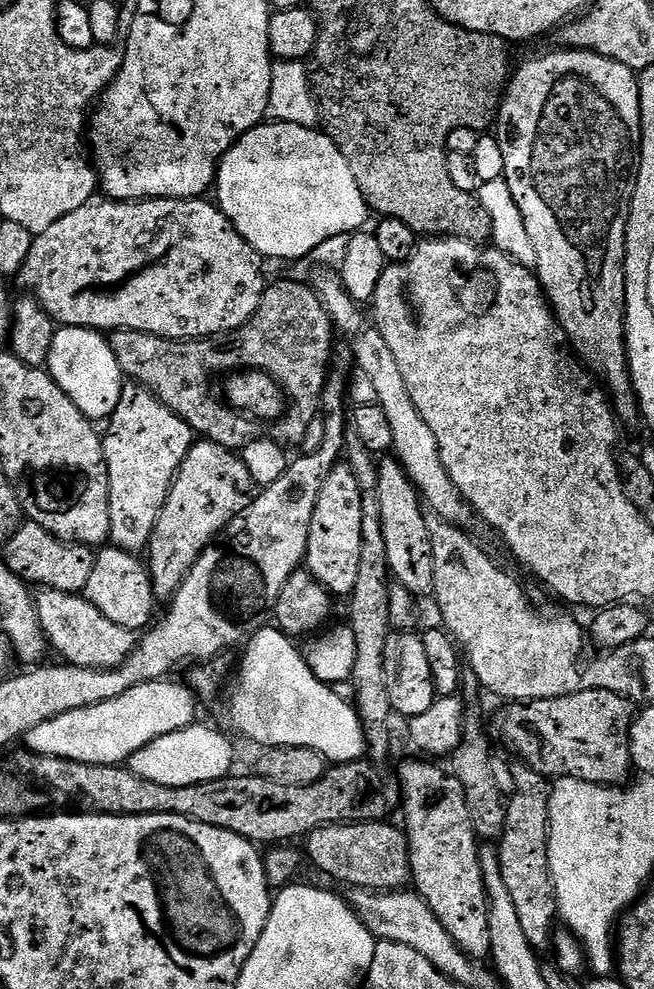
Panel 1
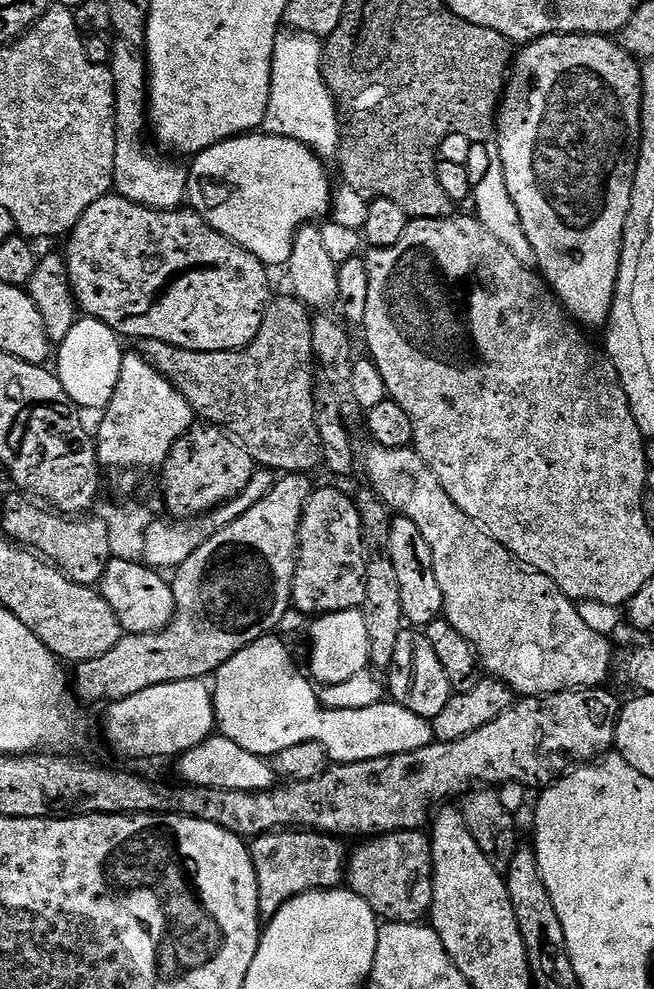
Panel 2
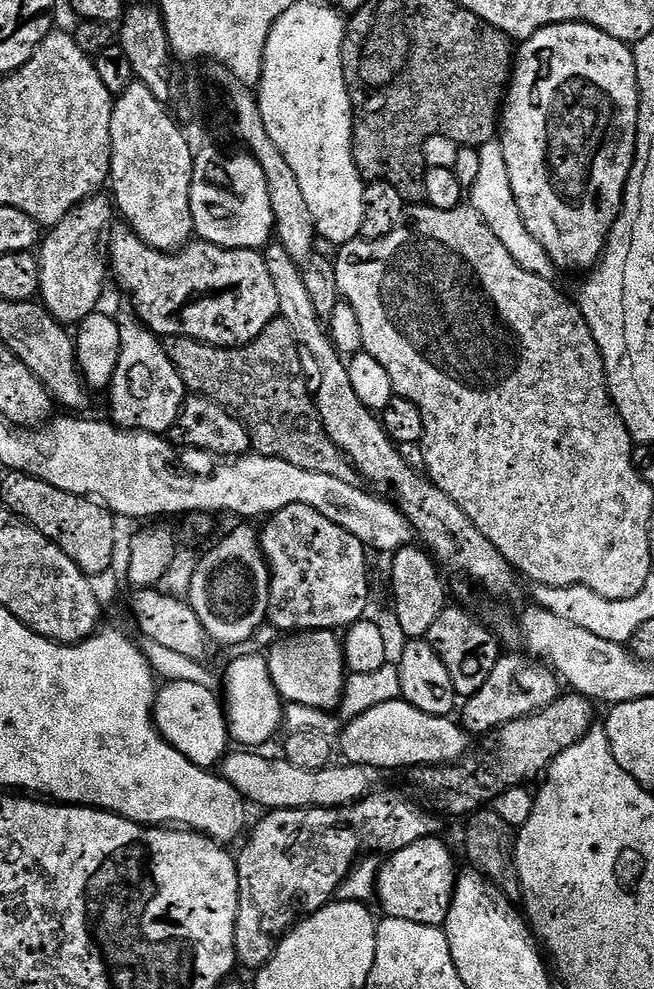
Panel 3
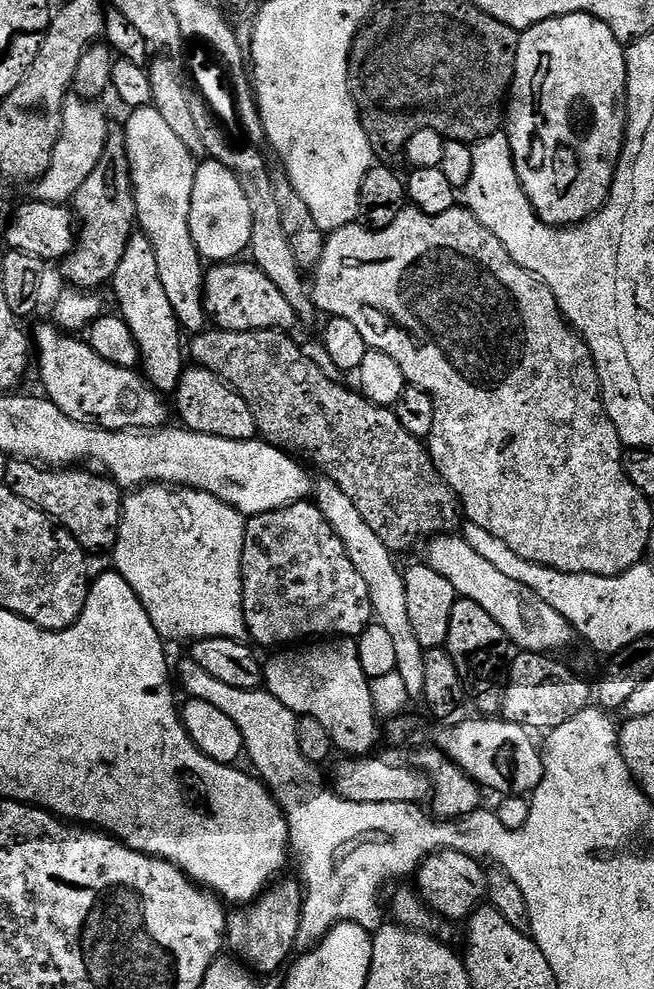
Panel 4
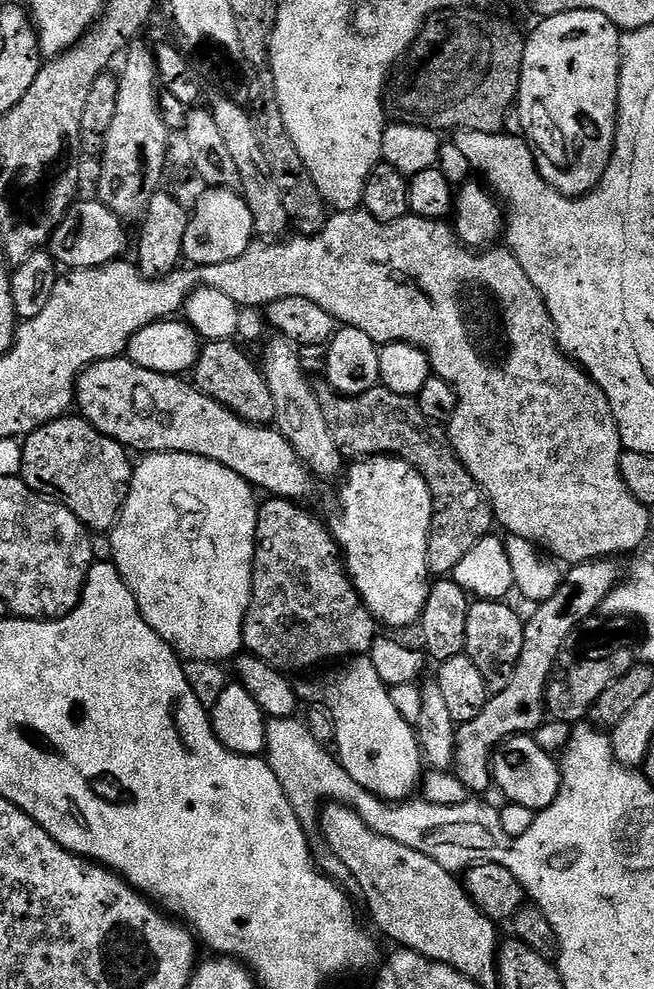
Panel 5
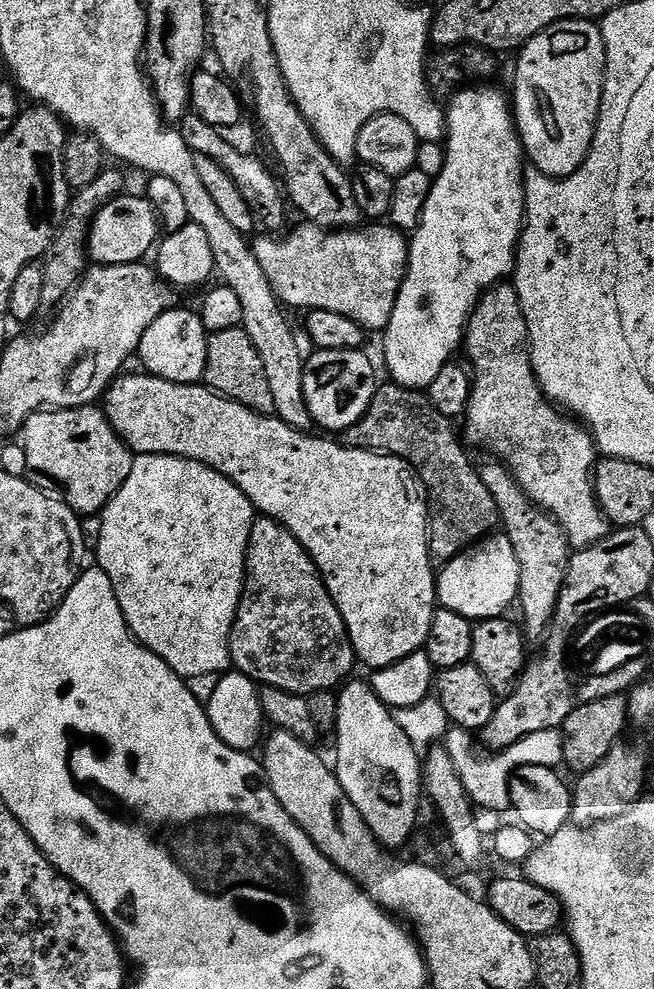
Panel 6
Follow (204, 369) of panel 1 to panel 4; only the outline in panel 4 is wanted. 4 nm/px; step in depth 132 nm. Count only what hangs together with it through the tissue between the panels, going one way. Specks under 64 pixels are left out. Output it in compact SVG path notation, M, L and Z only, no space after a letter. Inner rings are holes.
M267 328L261 332L225 332L223 330L205 330L197 332L190 340L190 356L192 356L199 367L217 372L225 382L230 385L240 397L246 402L246 406L250 406L250 410L254 414L254 422L256 423L256 431L269 444L273 444L276 448L283 448L289 454L299 454L301 457L309 456L318 467L321 468L323 475L327 479L332 480L340 487L342 494L346 494L346 498L350 498L350 502L354 502L354 506L358 506L358 514L362 514L362 518L366 518L366 526L370 526L370 530L374 530L374 534L378 534L384 540L386 547L396 550L399 549L400 539L404 535L408 536L424 536L423 538L431 538L441 534L452 534L461 527L462 509L460 500L454 494L454 490L442 478L442 474L434 466L432 456L428 453L425 441L419 440L414 434L410 434L410 430L406 430L406 426L402 426L402 422L398 422L395 411L391 407L381 406L370 402L359 391L344 392L344 388L340 384L335 384L294 341L291 340L289 333L284 330L275 328Z

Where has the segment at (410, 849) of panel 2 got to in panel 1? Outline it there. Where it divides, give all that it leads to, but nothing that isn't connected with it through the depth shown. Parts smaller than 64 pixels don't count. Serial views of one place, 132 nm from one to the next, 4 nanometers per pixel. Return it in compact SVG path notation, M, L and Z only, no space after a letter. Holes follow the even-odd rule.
M382 820L364 824L327 824L315 828L306 837L308 856L320 872L332 880L348 884L349 889L368 888L372 892L395 892L411 881L408 833L403 827Z

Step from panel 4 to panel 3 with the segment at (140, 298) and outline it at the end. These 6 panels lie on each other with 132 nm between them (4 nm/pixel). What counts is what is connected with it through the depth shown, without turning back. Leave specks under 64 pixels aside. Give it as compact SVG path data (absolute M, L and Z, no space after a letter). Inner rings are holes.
M131 311L119 313L118 323L122 346L114 378L106 392L112 403L111 423L137 432L171 433L180 417L186 389L178 370L174 370L174 362L170 362L166 354L164 340L151 332Z

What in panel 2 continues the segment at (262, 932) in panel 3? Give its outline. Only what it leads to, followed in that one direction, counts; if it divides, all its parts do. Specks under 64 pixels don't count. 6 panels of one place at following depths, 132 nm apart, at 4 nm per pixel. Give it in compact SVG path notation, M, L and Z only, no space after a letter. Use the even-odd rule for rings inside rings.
M285 828L266 832L251 841L250 851L254 874L258 874L258 906L261 917L271 918L295 896L307 892L323 893L341 887L346 880L346 865L350 855L344 849L345 841L327 832L314 832L307 828Z

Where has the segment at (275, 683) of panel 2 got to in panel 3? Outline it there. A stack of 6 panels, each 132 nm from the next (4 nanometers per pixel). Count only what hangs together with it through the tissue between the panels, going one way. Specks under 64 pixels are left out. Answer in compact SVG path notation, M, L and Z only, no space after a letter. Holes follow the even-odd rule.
M240 656L222 676L222 700L226 705L228 735L237 745L256 750L285 723L285 705L280 692L270 678L267 659L260 656ZM404 699L388 701L374 706L343 725L338 736L338 748L344 751L349 764L362 764L369 770L376 768L409 768L451 764L459 761L468 748L469 733L455 719L447 716L422 714Z

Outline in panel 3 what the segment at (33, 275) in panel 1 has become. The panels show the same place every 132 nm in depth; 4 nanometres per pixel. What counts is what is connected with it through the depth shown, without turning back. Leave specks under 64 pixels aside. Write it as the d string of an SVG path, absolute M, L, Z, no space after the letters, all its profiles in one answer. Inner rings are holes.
M127 226L113 227L106 241L106 255L110 261L110 272L116 276L116 284L122 291L128 295L131 311L139 318L142 323L147 326L156 336L161 338L171 338L174 336L185 336L191 340L198 341L199 344L209 344L215 348L243 348L245 344L250 343L254 338L258 338L258 334L262 334L262 330L266 330L266 326L270 326L272 320L277 319L280 314L278 306L278 293L274 290L274 281L270 278L270 270L266 270L266 262L263 255L254 248L223 248L217 244L211 244L205 240L197 239L195 242L189 242L183 248L169 254L160 252L157 248L152 248L141 236L132 231Z

